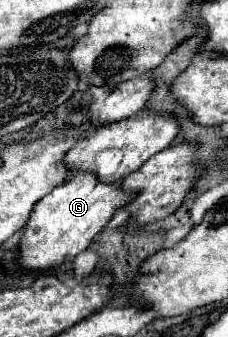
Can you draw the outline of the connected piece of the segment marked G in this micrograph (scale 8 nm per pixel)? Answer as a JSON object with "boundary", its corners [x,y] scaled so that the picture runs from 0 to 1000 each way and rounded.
{"boundary":[[[346,507],[154,608],[127,644],[136,656],[110,668],[110,691],[92,703],[83,786],[101,798],[206,804],[215,792],[320,774],[329,757],[373,745],[487,656],[487,644],[592,579],[601,567],[548,567],[513,543],[443,543],[425,519],[390,507]]]}

